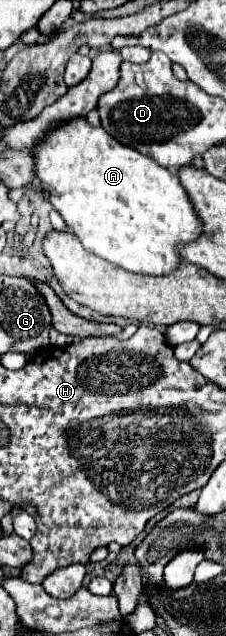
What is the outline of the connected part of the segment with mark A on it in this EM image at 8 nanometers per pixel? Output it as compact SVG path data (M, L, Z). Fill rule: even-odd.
M73 119L65 127L49 131L49 135L45 135L45 143L37 147L37 155L33 157L37 179L41 187L49 191L49 201L65 219L69 231L79 237L87 251L117 267L143 275L169 275L181 261L177 245L193 243L203 233L203 223L197 217L177 173L161 167L155 159L121 145L103 127L91 127L87 119Z

